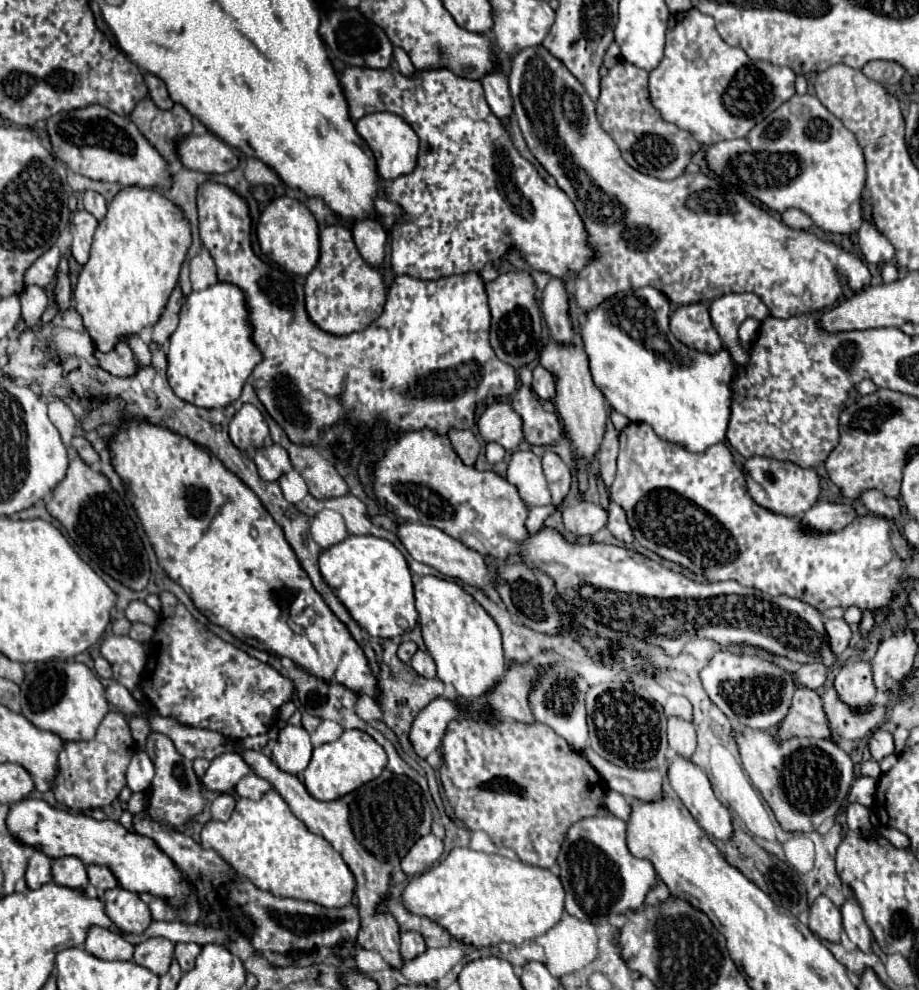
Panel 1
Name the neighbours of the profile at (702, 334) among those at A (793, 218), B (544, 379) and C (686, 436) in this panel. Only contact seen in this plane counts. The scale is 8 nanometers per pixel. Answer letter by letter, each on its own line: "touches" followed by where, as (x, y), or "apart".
A: apart
B: apart
C: touches (686, 344)

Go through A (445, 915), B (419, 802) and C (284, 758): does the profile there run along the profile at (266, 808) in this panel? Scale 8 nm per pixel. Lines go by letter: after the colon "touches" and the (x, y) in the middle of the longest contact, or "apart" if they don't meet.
A: apart
B: touches (319, 836)
C: apart

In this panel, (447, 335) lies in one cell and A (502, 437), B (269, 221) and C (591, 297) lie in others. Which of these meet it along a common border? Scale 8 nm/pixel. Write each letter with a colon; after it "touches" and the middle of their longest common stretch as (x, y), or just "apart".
A: touches (495, 401)
B: touches (280, 267)
C: apart

